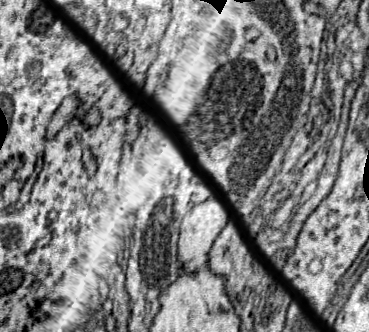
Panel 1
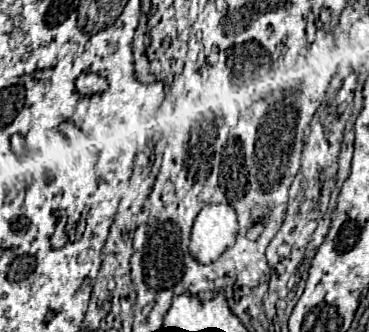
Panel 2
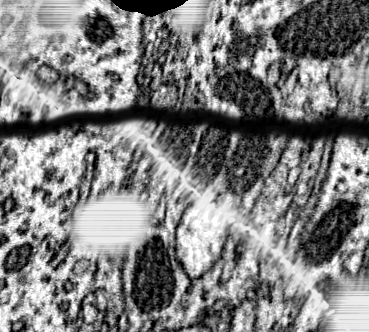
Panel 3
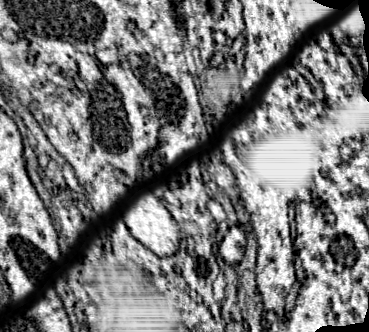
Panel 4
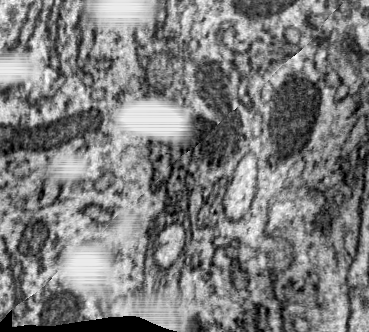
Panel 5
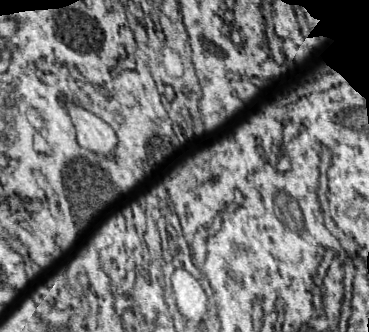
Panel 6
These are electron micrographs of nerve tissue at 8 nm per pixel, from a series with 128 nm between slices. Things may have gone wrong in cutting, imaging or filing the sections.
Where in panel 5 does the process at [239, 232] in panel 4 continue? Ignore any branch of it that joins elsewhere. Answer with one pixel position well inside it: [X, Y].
[169, 245]

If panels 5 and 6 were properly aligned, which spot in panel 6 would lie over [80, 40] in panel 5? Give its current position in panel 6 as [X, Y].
[268, 58]

